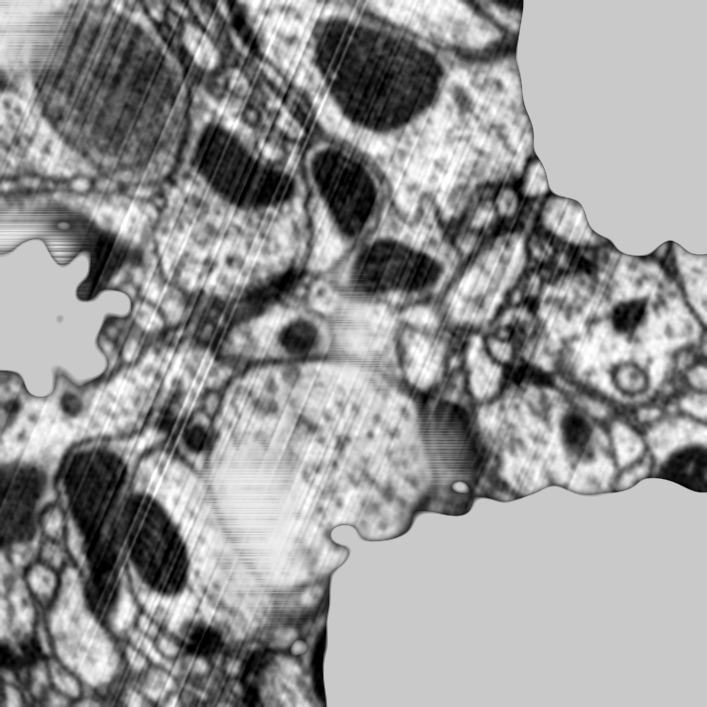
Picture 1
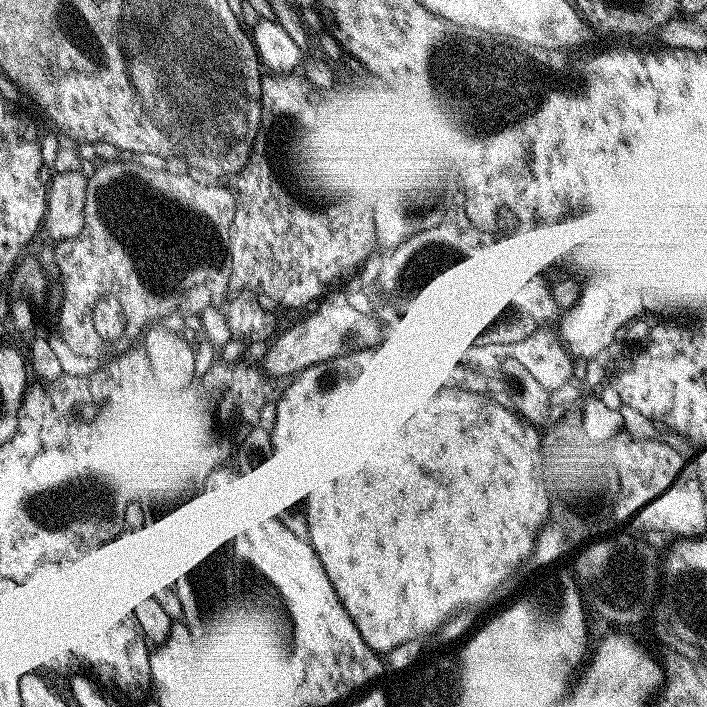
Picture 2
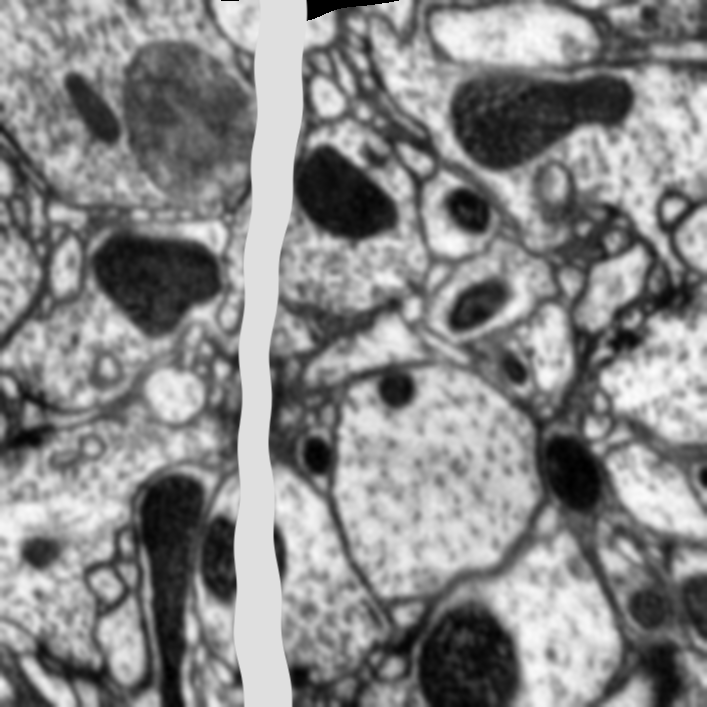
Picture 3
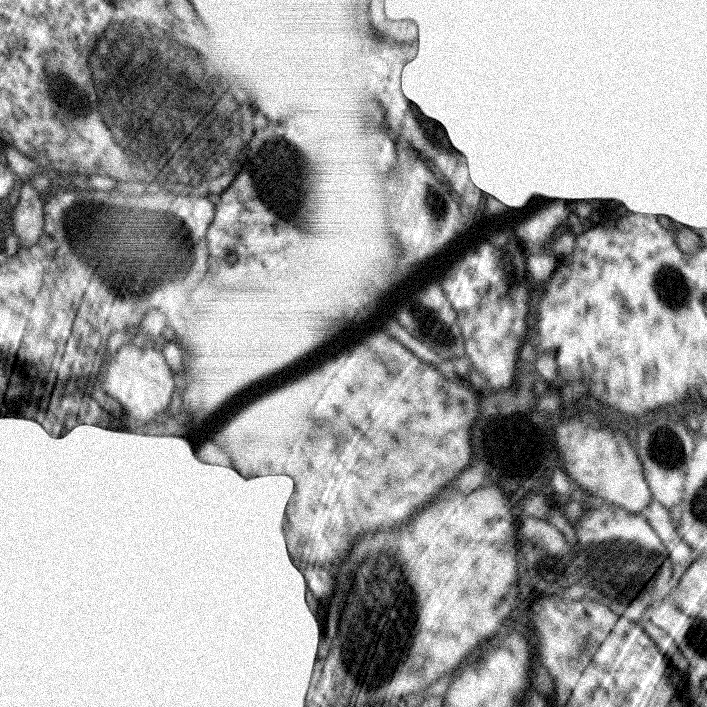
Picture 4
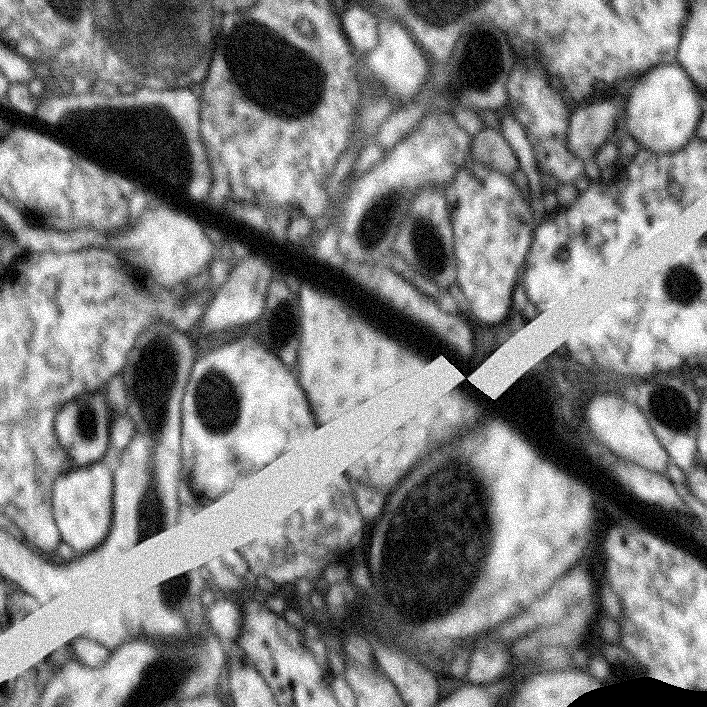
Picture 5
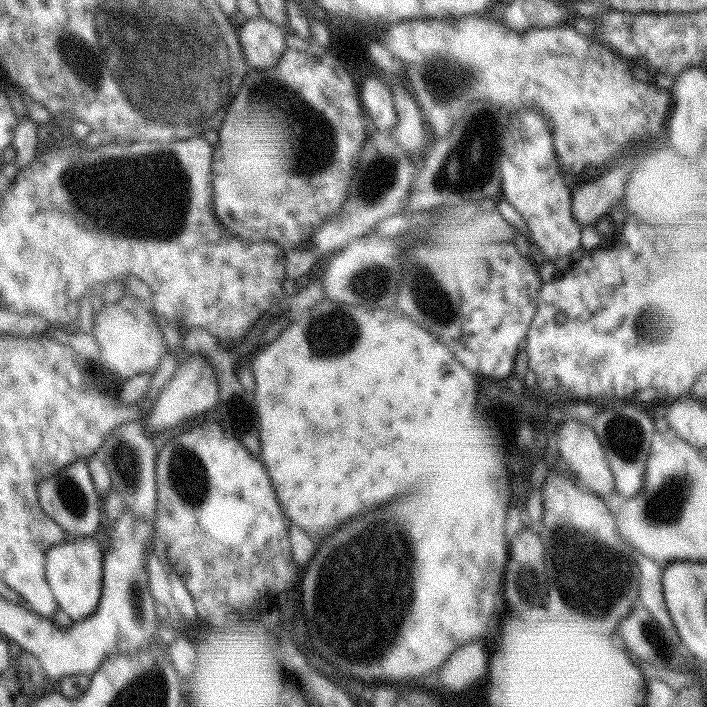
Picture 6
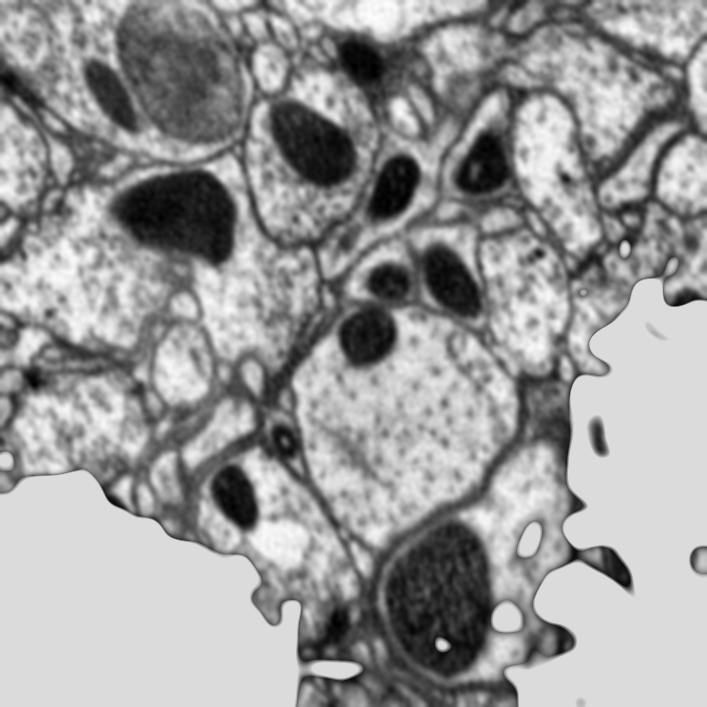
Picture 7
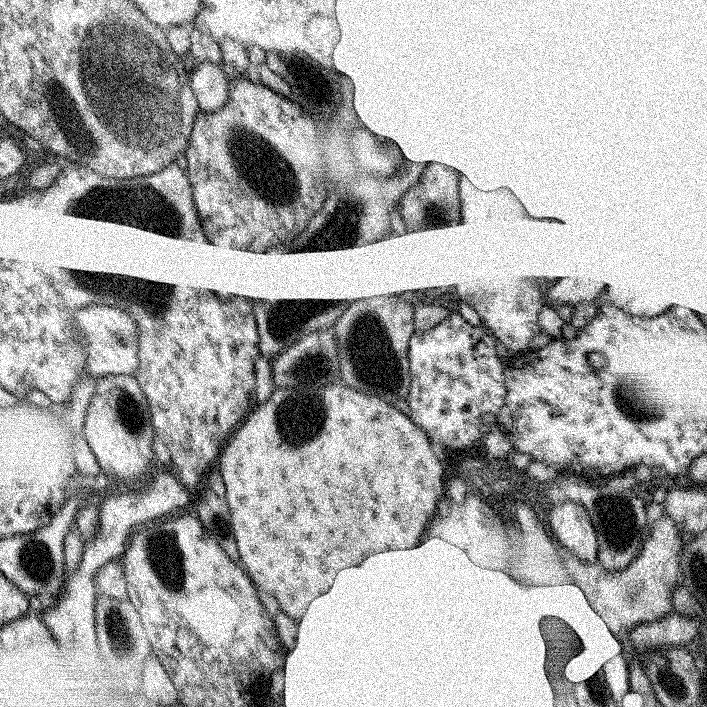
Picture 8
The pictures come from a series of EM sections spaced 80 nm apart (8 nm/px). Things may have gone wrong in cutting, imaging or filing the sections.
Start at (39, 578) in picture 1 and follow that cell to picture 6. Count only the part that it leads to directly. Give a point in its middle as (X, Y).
(69, 499)

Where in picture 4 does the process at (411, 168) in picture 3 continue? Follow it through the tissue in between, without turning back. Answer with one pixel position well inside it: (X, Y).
(382, 152)

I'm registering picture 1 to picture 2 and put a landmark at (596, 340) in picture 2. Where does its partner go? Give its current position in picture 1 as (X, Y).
(490, 295)

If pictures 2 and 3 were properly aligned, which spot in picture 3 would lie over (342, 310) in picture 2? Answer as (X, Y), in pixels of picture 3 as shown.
(396, 331)

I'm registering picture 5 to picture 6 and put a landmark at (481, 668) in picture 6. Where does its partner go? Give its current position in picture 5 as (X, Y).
(584, 591)

